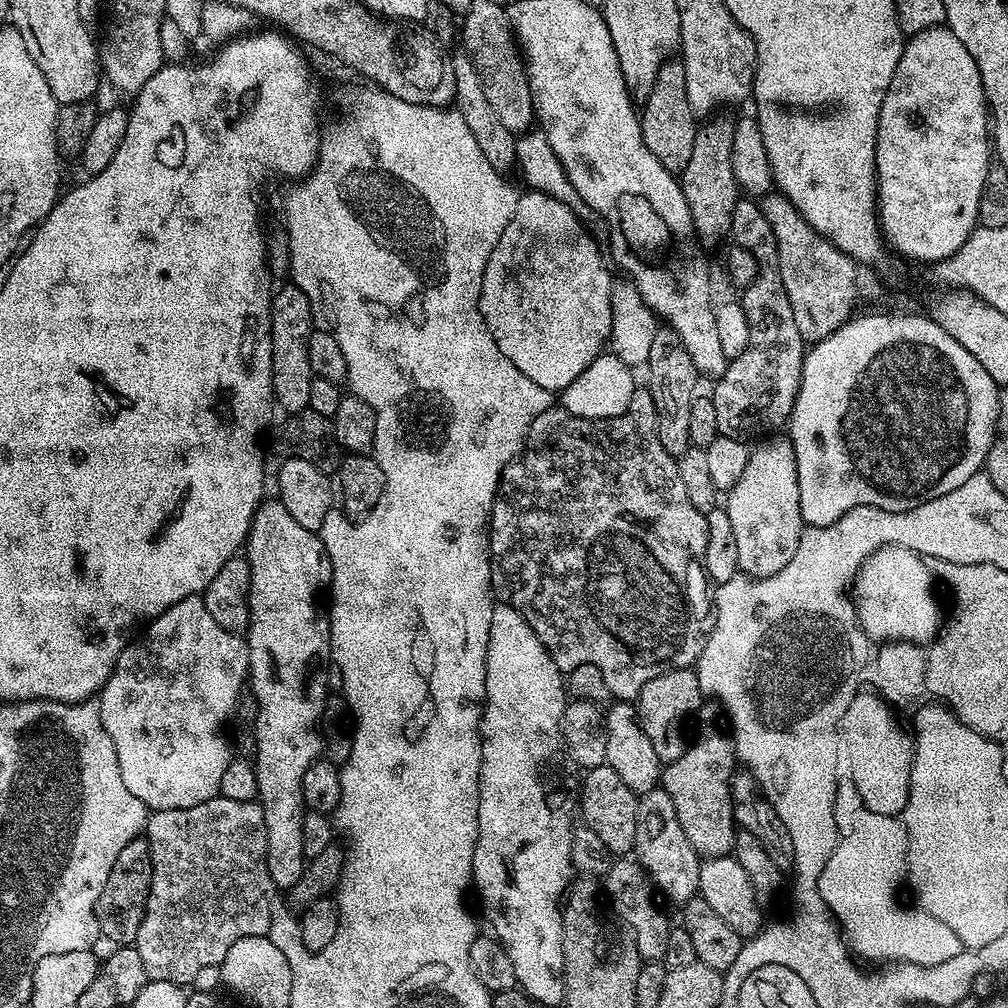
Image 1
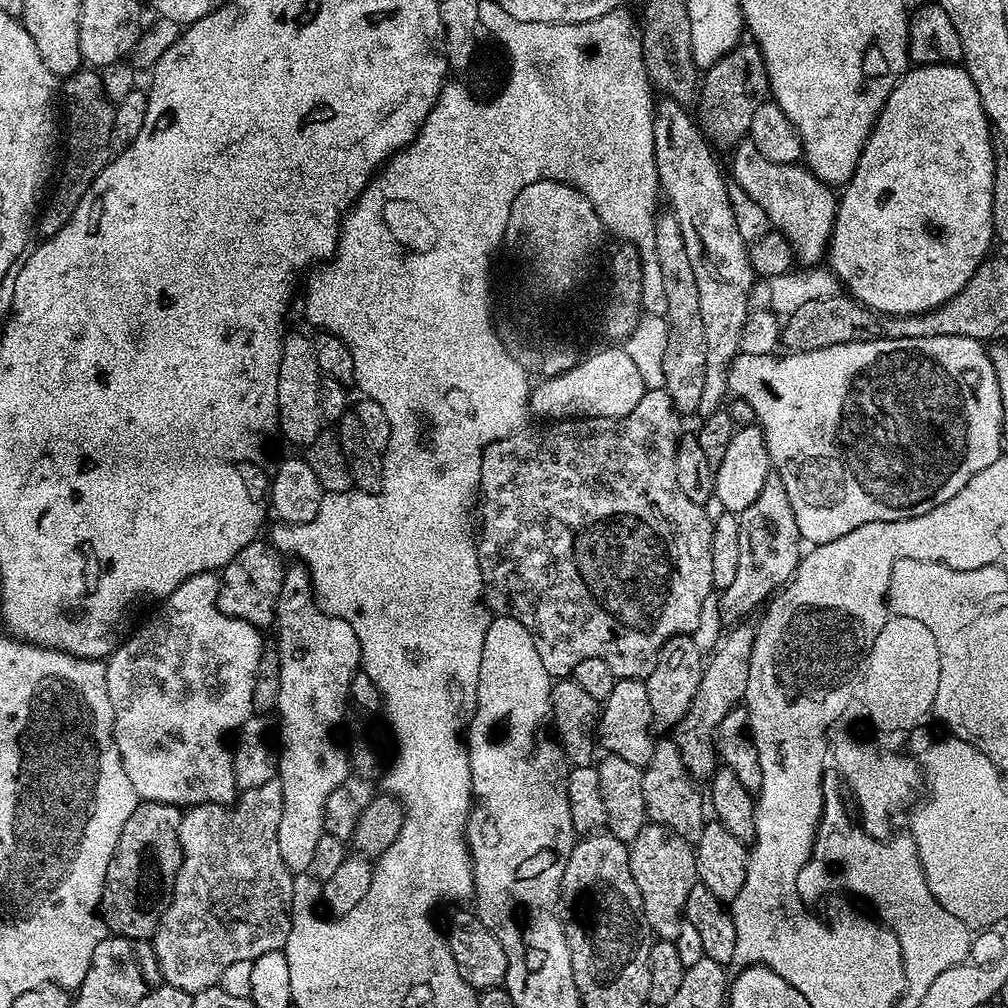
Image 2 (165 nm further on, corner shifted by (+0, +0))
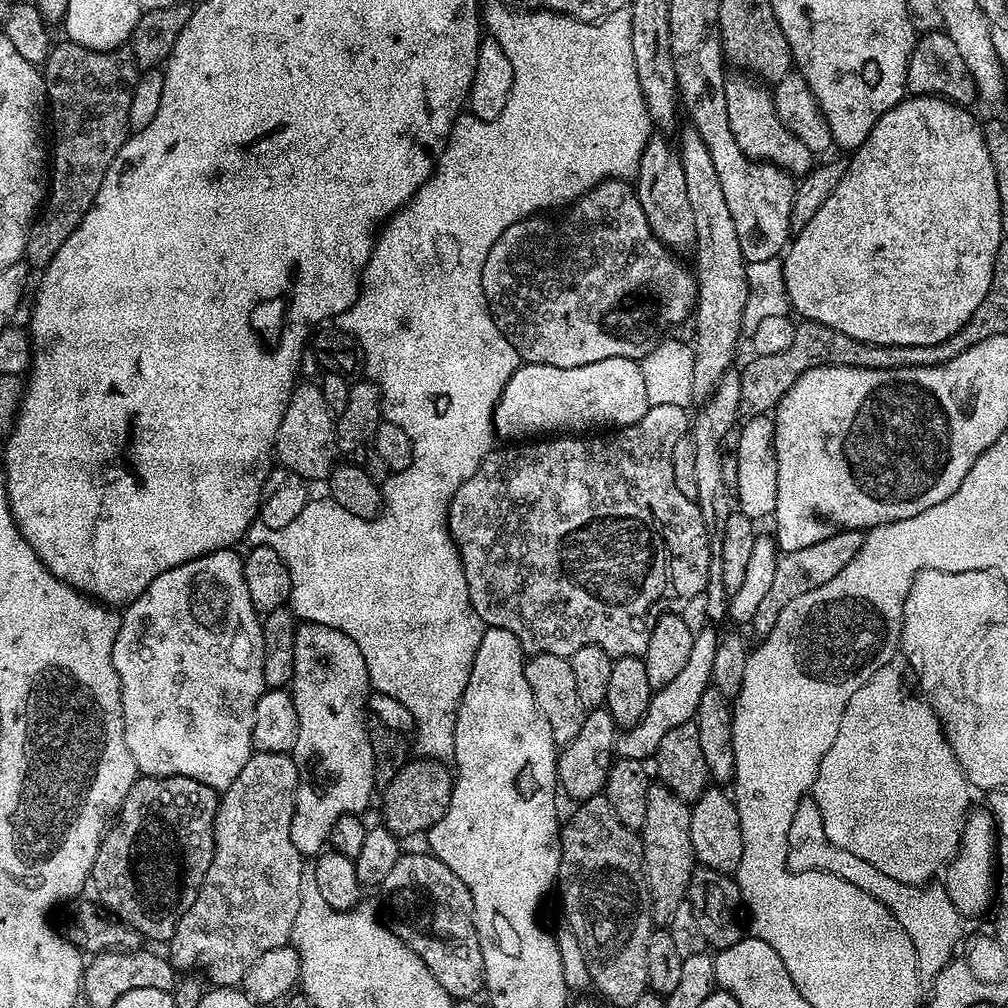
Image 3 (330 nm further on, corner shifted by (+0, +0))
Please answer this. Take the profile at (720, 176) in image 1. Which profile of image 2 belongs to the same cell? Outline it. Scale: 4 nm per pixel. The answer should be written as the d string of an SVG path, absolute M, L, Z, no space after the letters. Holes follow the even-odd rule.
M741 42L729 50L713 68L703 73L698 88L698 123L713 145L735 146L747 137L748 127L750 122L754 122L758 106L766 103L769 96L766 62L762 58L760 47L755 42Z

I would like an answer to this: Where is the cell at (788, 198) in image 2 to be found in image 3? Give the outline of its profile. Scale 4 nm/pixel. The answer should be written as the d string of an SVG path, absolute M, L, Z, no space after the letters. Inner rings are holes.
M748 74L729 75L724 81L726 90L726 118L730 122L730 134L742 152L752 160L761 160L764 164L777 164L789 174L805 174L814 167L814 153L802 138L790 134L778 118L774 108L772 93L759 79Z

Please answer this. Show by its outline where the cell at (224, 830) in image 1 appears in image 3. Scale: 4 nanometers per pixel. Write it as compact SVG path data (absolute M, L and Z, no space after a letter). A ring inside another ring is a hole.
M253 751L252 756L246 762L246 766L242 766L242 774L238 774L238 778L234 778L230 787L223 789L220 796L220 807L216 810L216 821L214 822L214 858L210 862L210 870L206 870L206 878L198 890L198 898L194 898L194 906L190 906L190 910L186 910L182 922L178 922L178 930L174 930L170 941L170 947L172 947L170 959L173 968L177 970L183 970L183 968L188 968L184 970L199 970L209 981L212 979L211 983L216 986L236 986L243 981L244 976L250 970L250 966L254 966L254 962L258 962L258 958L262 958L262 954L270 954L270 950L283 948L291 941L294 922L300 919L302 915L300 899L304 896L304 880L306 884L305 857L300 855L298 846L294 846L294 842L290 838L290 826L296 809L296 791L299 785L300 775L296 769L296 761L292 759L289 753Z

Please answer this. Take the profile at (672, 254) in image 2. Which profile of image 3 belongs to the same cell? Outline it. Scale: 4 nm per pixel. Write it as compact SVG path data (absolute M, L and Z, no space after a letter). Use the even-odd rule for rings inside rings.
M664 134L649 136L642 150L640 165L634 177L636 197L650 222L650 230L666 247L673 250L691 249L696 242L694 210L686 194L686 170L682 170L680 153Z

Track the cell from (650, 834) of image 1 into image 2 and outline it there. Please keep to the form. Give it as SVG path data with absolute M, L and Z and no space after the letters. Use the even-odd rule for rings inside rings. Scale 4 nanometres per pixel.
M657 739L654 754L642 771L644 774L642 798L644 808L648 812L648 820L653 824L666 826L689 842L695 841L706 823L706 817L704 817L706 796L701 789L700 792L696 789L699 788L697 781L693 780L686 770L686 762L682 760L682 754L678 750L675 739Z

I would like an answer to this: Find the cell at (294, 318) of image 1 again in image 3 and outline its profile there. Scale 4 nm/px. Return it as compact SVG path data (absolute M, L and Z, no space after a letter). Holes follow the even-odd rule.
M300 382L292 389L282 426L278 426L274 456L283 467L301 476L305 482L327 481L333 468L337 467L336 421L334 413L326 406L326 398L322 398L319 383Z

